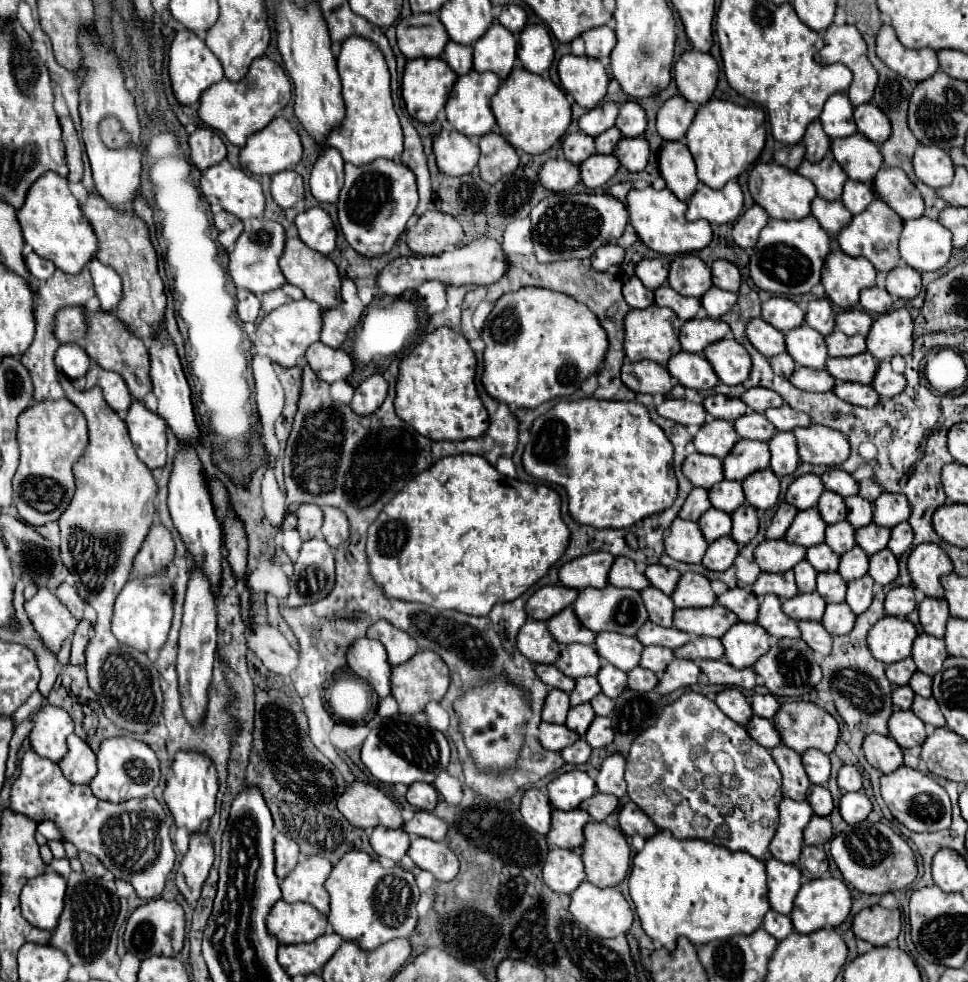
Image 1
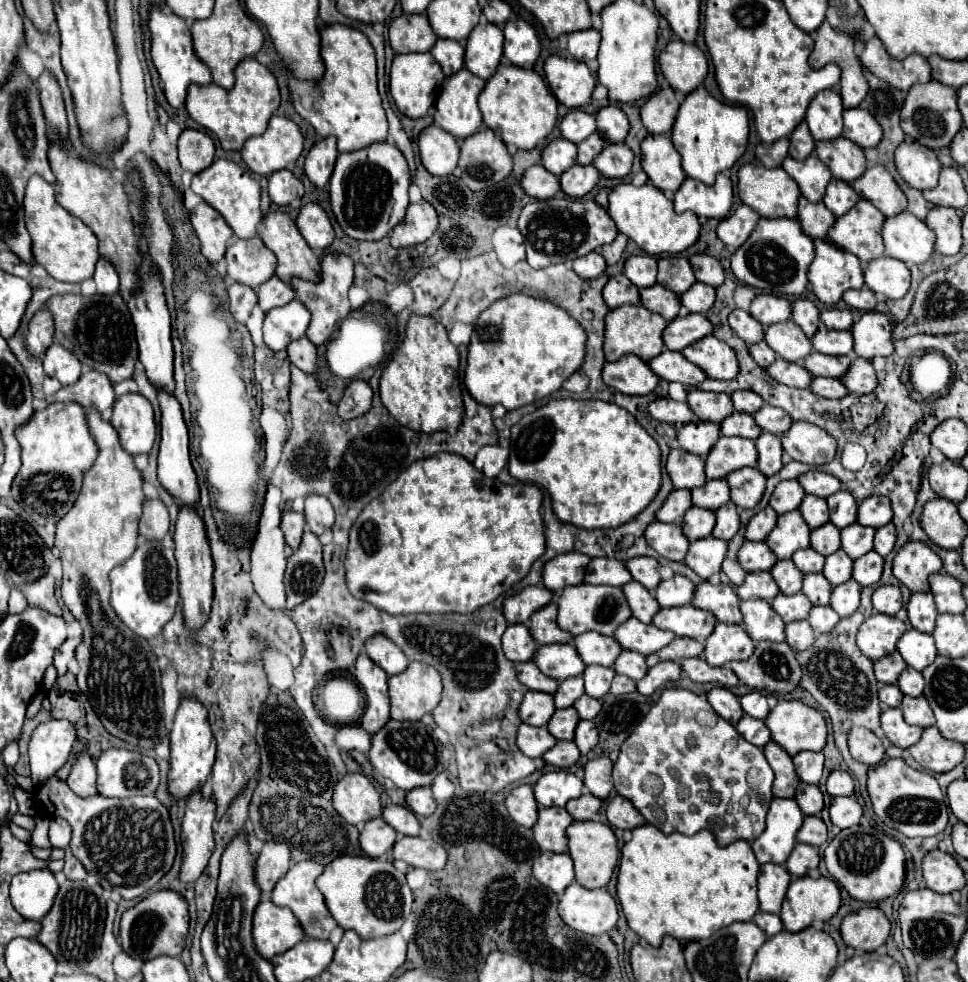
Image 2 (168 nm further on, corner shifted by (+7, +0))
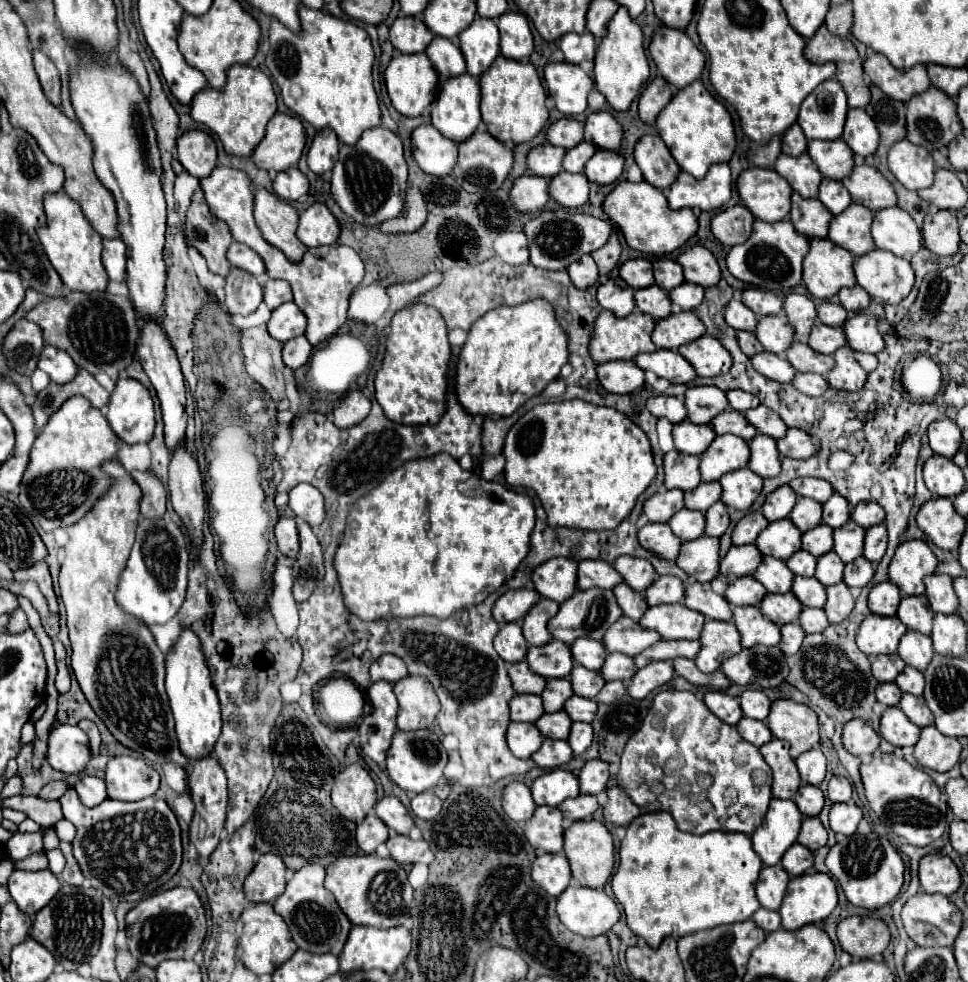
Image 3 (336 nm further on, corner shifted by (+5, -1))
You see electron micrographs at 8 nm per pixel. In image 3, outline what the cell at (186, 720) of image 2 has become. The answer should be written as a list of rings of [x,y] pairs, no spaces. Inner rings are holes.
[[[182,629],[178,643],[170,651],[166,659],[166,693],[170,697],[170,709],[174,713],[176,721],[176,737],[182,755],[188,761],[198,761],[202,757],[208,757],[220,737],[222,719],[220,719],[220,705],[216,691],[210,681],[210,671],[206,665],[206,659],[200,649],[198,637]]]

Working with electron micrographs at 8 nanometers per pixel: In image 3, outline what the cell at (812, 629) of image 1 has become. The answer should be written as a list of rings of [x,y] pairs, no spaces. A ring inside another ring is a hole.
[[[798,623],[784,625],[782,627],[782,641],[780,641],[780,649],[784,651],[784,655],[796,655],[800,651],[804,637],[806,637],[806,633],[802,631],[802,627]]]

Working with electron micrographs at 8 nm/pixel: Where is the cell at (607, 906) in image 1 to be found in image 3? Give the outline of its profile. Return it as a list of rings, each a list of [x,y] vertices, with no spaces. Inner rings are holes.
[[[570,885],[558,897],[558,917],[570,931],[582,937],[596,937],[612,929],[620,911],[604,891]]]

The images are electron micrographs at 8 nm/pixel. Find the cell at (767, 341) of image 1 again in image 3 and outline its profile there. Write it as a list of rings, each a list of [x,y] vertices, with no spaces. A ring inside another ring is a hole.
[[[730,301],[726,311],[724,311],[724,319],[730,327],[734,327],[736,331],[754,331],[758,319],[756,315],[740,301]]]

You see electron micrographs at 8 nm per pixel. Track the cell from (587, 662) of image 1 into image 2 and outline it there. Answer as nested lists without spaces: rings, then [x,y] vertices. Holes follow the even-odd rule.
[[[550,644],[540,646],[532,658],[532,662],[550,678],[562,682],[570,676],[580,676],[584,672],[584,662],[576,654],[572,644]]]

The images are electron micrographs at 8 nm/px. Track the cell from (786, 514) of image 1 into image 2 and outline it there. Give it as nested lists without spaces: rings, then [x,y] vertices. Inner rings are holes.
[[[766,506],[764,510],[760,510],[746,526],[746,534],[744,538],[746,540],[752,540],[752,542],[760,542],[760,540],[766,540],[766,536],[770,534],[770,530],[776,526],[776,512]]]

